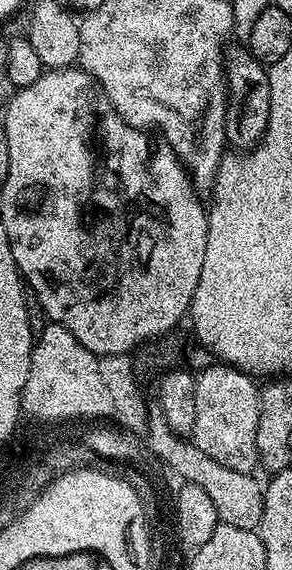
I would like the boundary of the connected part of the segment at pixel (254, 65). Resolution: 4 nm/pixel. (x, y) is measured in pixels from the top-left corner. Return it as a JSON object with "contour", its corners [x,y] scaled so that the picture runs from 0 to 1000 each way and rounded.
{"contour":[[[798,77],[771,89],[771,154],[784,160],[784,181],[771,198],[771,247],[801,265],[849,267],[894,247],[928,204],[928,147],[911,111],[894,111],[870,89],[825,77]]]}

